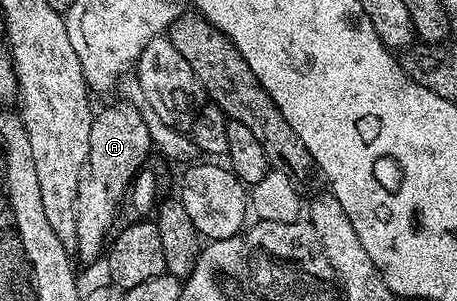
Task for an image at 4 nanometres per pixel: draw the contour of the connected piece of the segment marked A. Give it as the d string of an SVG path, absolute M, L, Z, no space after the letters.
M119 99L115 105L106 105L95 112L88 147L88 163L76 199L77 256L82 256L86 261L96 260L101 253L103 256L104 246L108 241L106 229L115 228L114 220L118 217L118 208L124 205L130 186L134 184L135 175L151 153L148 123L144 123L139 106Z

